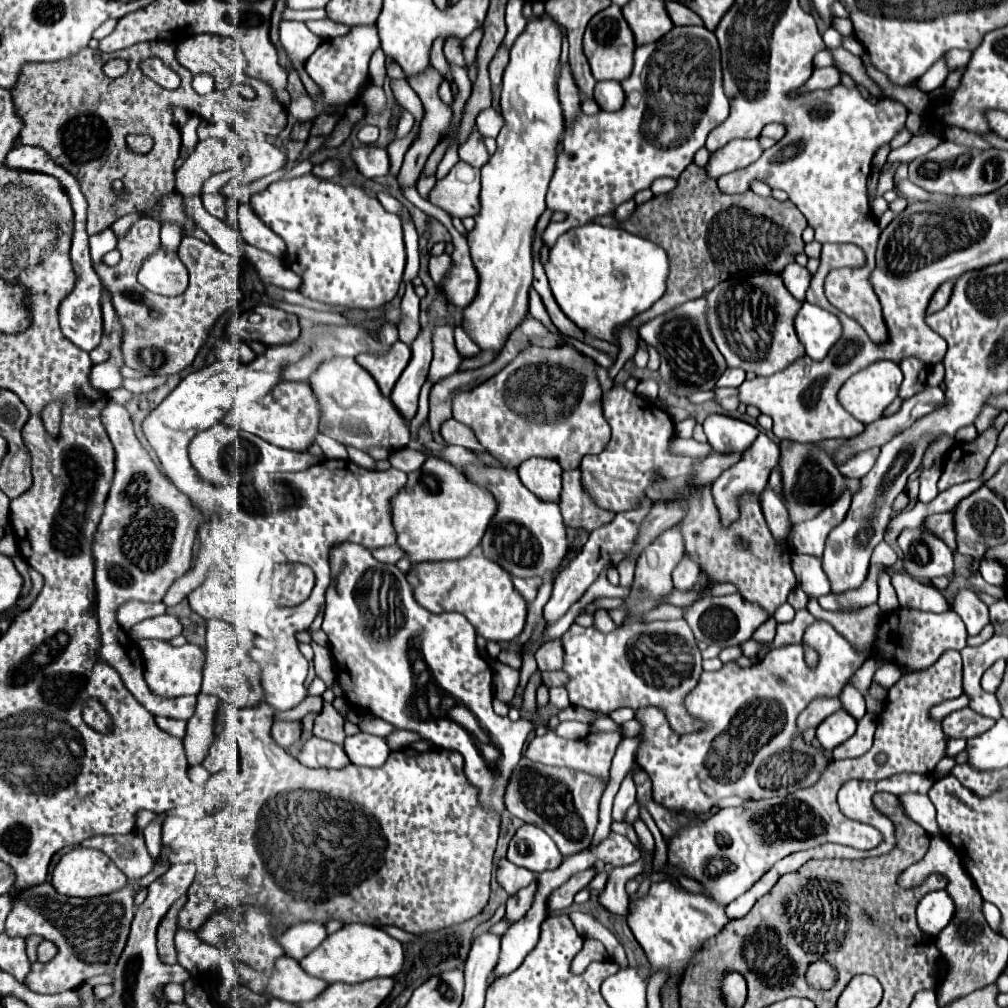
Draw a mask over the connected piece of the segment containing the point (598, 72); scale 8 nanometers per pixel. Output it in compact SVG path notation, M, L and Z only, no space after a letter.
M610 5L608 7L608 21L598 21L598 23L590 23L590 27L586 29L586 37L584 37L586 45L586 57L588 63L592 67L594 79L596 81L624 81L630 73L632 73L632 65L634 65L634 35L628 27L628 23L622 17L622 11L618 5Z

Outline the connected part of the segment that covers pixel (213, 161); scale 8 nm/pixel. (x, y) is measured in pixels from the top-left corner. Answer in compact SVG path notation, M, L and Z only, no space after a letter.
M220 139L200 141L186 165L178 169L176 187L182 195L200 195L208 177L226 171L226 143Z

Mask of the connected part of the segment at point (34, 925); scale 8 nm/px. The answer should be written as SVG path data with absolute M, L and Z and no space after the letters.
M156 865L152 873L146 877L128 883L118 893L80 899L80 897L66 897L56 893L50 883L44 883L36 889L28 889L18 895L16 905L12 907L12 915L6 921L6 933L28 937L32 933L50 939L58 947L58 955L47 963L34 962L30 965L24 983L30 991L36 993L62 993L68 989L80 987L86 977L102 975L110 971L128 939L130 923L134 917L134 893L138 887L148 887L156 877L160 877L168 865Z

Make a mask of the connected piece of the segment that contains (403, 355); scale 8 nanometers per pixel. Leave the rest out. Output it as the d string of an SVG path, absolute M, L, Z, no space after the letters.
M396 341L386 353L360 353L356 355L356 361L376 379L380 391L390 395L400 373L410 361L410 347L402 341Z

